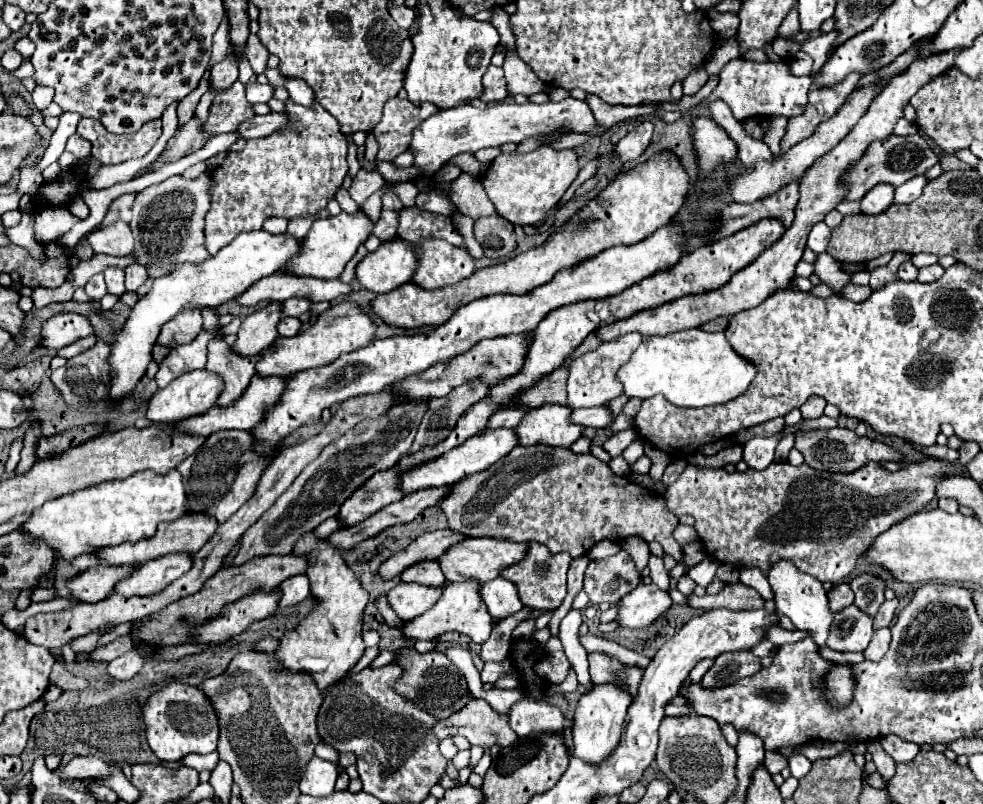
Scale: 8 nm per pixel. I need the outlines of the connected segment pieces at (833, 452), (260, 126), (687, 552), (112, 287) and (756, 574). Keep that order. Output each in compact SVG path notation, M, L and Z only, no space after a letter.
M830 428L830 430L804 430L804 432L796 432L796 450L802 452L804 460L808 466L816 468L816 470L826 470L826 472L854 472L858 468L862 468L866 462L874 460L874 462L888 462L888 460L902 460L902 454L892 450L890 446L878 442L878 440L870 440L870 438L860 438L856 436L852 430L846 428Z
M270 112L266 116L254 116L252 120L246 120L240 124L238 132L242 138L264 138L288 124L288 114L284 112Z
M700 540L684 546L684 566L686 566L686 570L700 564L704 558L706 558L706 550L704 550L704 544Z
M108 266L104 270L104 278L106 278L106 286L108 286L108 292L110 294L116 294L116 296L122 296L126 290L124 290L124 270L118 268L118 266Z
M744 568L739 570L739 580L754 588L765 600L773 600L774 594L767 578L759 568Z

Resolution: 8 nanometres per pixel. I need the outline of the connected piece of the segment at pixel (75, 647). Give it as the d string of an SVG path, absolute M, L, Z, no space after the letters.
M110 629L102 631L95 631L88 635L79 637L70 643L70 647L74 653L90 652L95 648L98 640L106 633L110 632Z

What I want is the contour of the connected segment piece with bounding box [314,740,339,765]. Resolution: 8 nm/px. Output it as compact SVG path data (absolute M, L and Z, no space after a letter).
M322 740L317 744L314 753L315 756L330 761L335 765L338 763L339 752Z

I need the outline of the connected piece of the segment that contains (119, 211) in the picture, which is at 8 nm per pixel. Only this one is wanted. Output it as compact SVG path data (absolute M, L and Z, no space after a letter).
M124 194L124 196L118 196L118 198L110 204L110 210L108 210L106 218L102 220L101 228L108 226L108 224L114 224L114 222L118 222L118 220L130 222L132 202L134 202L134 194Z

